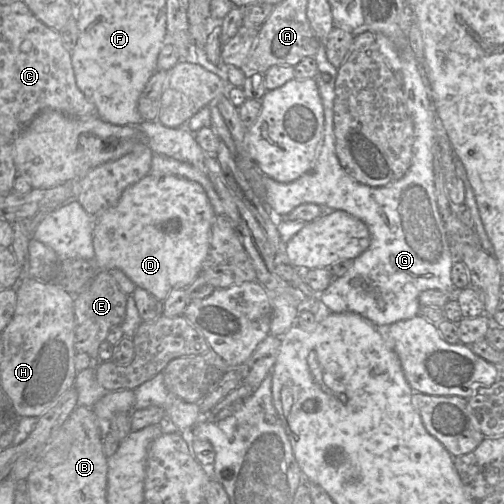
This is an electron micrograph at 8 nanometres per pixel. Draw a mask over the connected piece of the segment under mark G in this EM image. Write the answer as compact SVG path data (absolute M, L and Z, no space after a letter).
M375 34L375 37L387 65L402 77L402 89L414 124L414 155L408 172L387 186L370 187L357 182L342 168L336 155L333 121L338 71L327 58L325 43L320 43L314 56L318 67L314 79L323 105L324 128L313 165L290 183L280 183L265 176L263 187L264 202L277 219L302 204L313 203L322 206L326 212L345 211L367 225L371 235L367 250L353 260L345 275L334 278L319 295L332 313L355 313L380 327L419 315L419 296L425 290L456 293L460 290L455 289L452 282L454 258L436 200L434 145L437 128L432 96L411 46L401 52L385 35Z

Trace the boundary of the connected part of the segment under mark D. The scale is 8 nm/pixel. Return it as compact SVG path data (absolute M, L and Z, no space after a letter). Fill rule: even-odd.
M148 174L138 182L125 189L121 198L115 206L110 207L94 216L92 239L95 252L95 266L98 270L122 270L133 281L136 287L145 289L158 300L163 302L172 289L186 289L201 274L202 265L205 258L207 257L209 250L211 227L215 216L216 213L209 201L206 192L198 182L177 175Z

